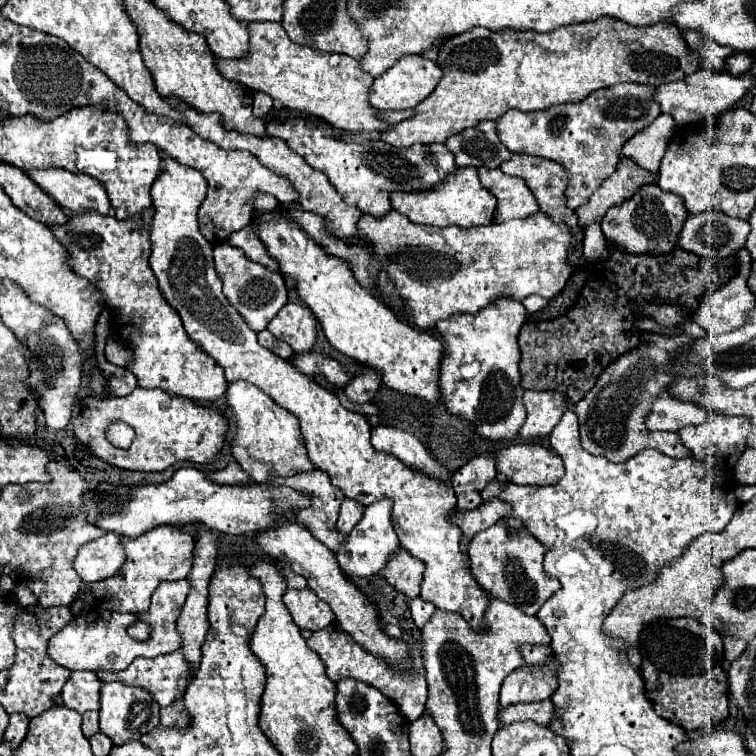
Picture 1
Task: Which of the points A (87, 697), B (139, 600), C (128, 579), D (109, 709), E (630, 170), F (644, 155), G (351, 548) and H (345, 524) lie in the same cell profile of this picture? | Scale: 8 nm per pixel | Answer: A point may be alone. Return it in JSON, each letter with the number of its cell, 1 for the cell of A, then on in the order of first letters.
{"A":1,"B":2,"C":2,"D":3,"E":4,"F":5,"G":6,"H":7}

